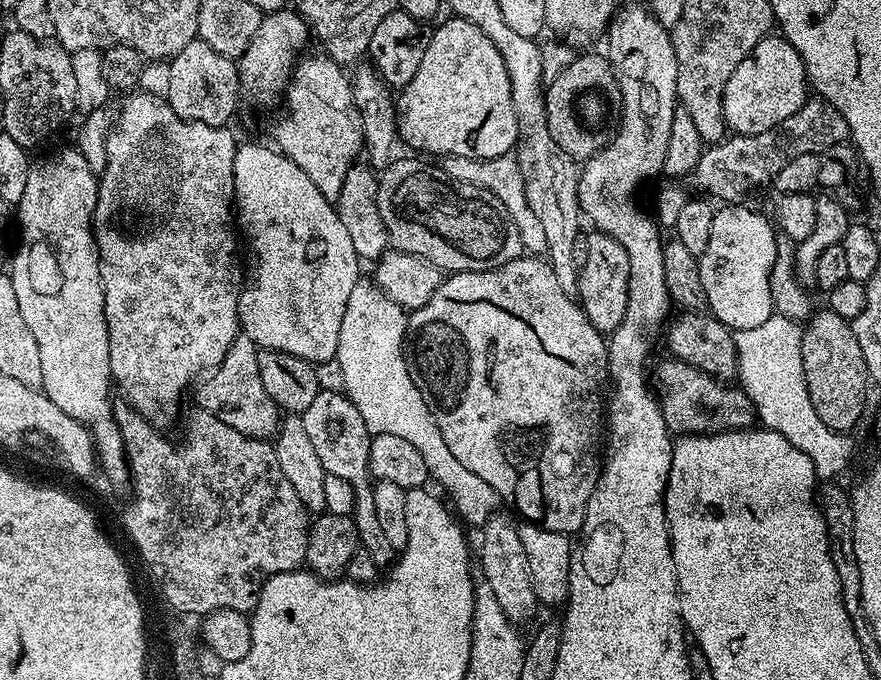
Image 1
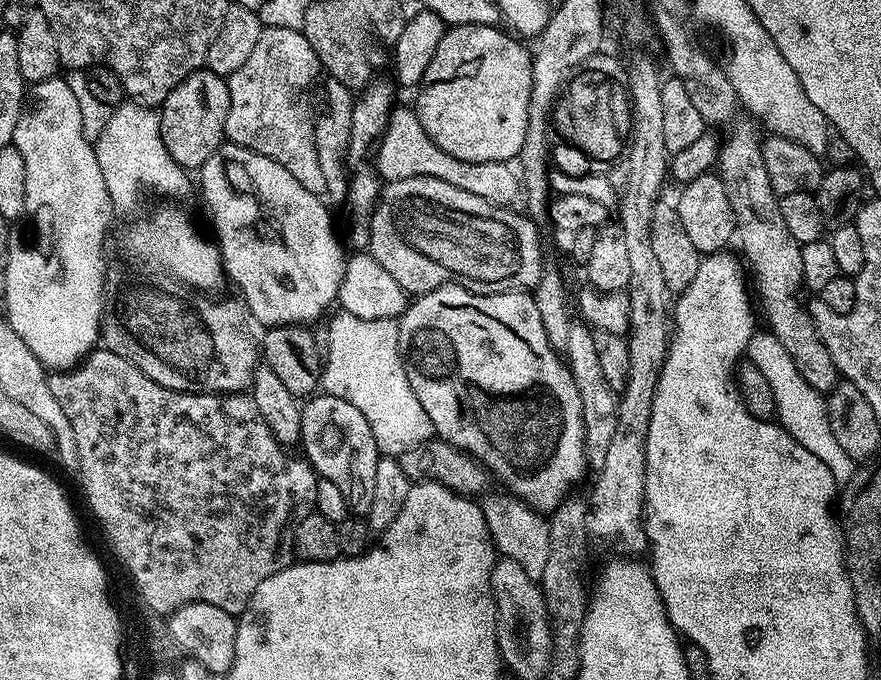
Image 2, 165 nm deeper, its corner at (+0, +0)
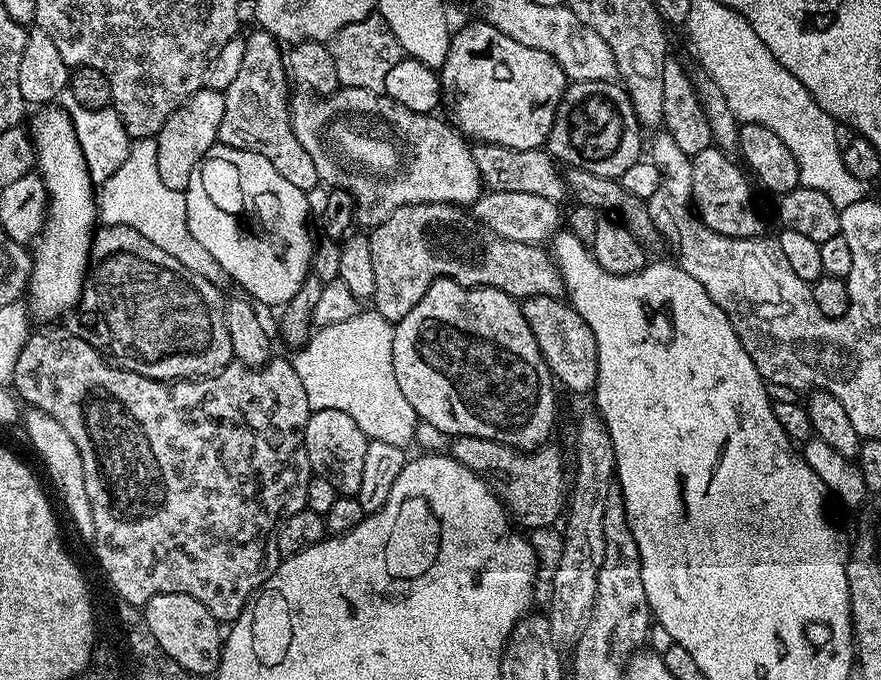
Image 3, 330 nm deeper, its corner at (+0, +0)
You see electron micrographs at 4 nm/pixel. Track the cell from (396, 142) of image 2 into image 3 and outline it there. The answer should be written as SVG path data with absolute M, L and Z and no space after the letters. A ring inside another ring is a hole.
M343 86L336 89L334 94L329 96L317 96L308 90L300 90L291 97L288 113L294 134L298 142L302 142L302 150L310 154L311 161L314 162L314 170L318 170L321 181L326 185L330 184L333 189L343 189L351 194L355 200L355 223L371 230L386 222L395 208L401 208L403 204L454 204L457 206L472 206L482 193L478 166L474 163L474 156L469 141L461 136L459 131L447 119L439 120L439 115L426 112L415 112L408 110L398 102L394 102L390 97L377 94L370 90L358 90L357 88L345 88Z

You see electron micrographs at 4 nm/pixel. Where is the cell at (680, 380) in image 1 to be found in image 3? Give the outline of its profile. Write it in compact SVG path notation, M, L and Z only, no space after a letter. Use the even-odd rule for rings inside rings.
M530 296L523 301L524 317L538 342L538 350L557 381L572 392L591 393L596 387L598 352L594 334L571 304L554 296Z

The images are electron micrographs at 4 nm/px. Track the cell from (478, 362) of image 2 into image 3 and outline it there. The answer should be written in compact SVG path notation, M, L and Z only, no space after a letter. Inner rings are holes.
M436 280L422 294L422 302L406 314L406 318L395 321L392 333L392 361L394 362L394 378L398 378L398 387L402 394L406 394L406 402L414 406L417 417L421 421L436 427L449 438L457 436L477 436L478 438L490 438L499 444L505 444L511 448L519 448L522 452L530 452L533 448L541 447L549 443L552 427L556 424L556 392L552 389L554 377L542 354L538 350L538 342L534 342L534 334L524 317L524 309L518 303L517 297L508 296L497 288L463 288L453 280Z

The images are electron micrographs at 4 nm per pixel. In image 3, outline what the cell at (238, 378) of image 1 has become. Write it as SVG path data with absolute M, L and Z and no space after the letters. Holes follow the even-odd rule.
M103 225L95 229L92 237L92 250L88 253L88 275L84 281L84 292L80 295L78 303L79 311L84 311L84 320L88 328L96 337L91 337L90 343L105 357L111 358L119 367L127 372L142 374L146 378L155 380L194 380L201 376L212 376L215 372L221 372L227 364L233 363L232 347L230 346L230 334L226 334L226 318L224 317L225 297L220 297L217 285L213 281L202 278L202 274L196 274L194 270L188 270L182 266L177 258L166 254L161 247L154 246L149 239L138 234L137 230L128 226Z

